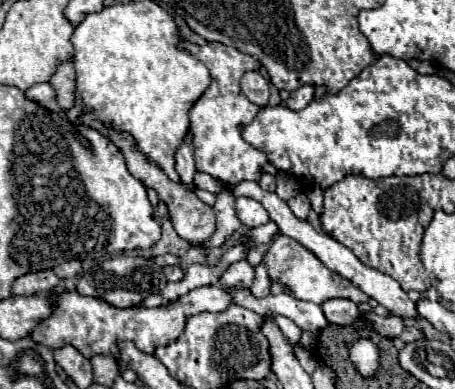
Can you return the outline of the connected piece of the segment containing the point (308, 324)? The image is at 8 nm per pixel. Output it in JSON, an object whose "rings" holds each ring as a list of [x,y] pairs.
{"rings":[[[228,288],[228,292],[232,292],[232,296],[236,296],[238,306],[254,310],[262,316],[266,316],[268,312],[282,314],[282,316],[294,320],[302,330],[320,332],[328,326],[328,320],[324,316],[322,308],[314,302],[304,302],[304,300],[298,300],[284,292],[276,294],[276,296],[270,294],[266,298],[254,298],[252,292],[246,288]]]}

